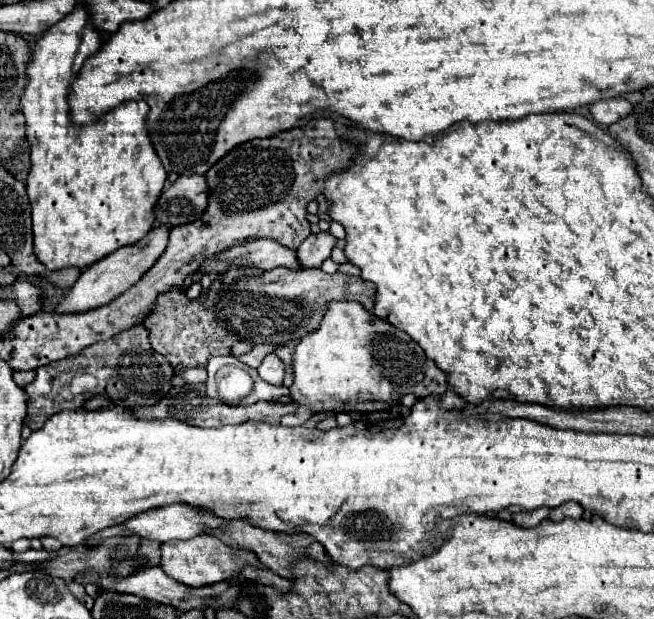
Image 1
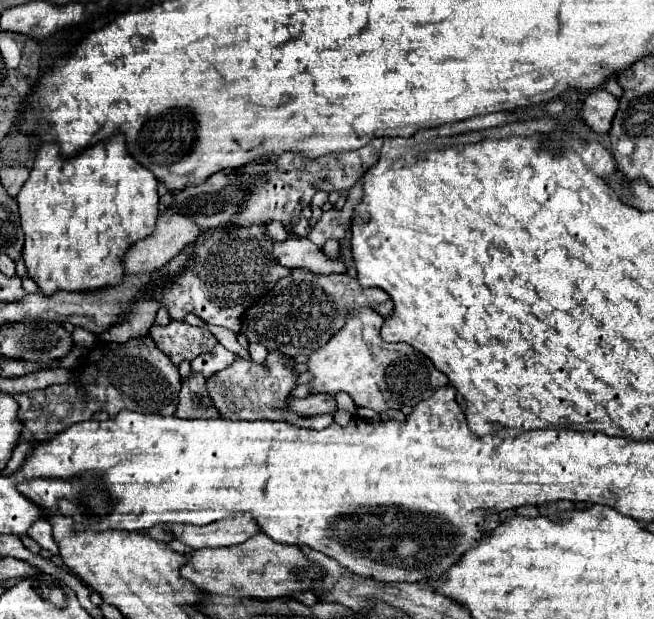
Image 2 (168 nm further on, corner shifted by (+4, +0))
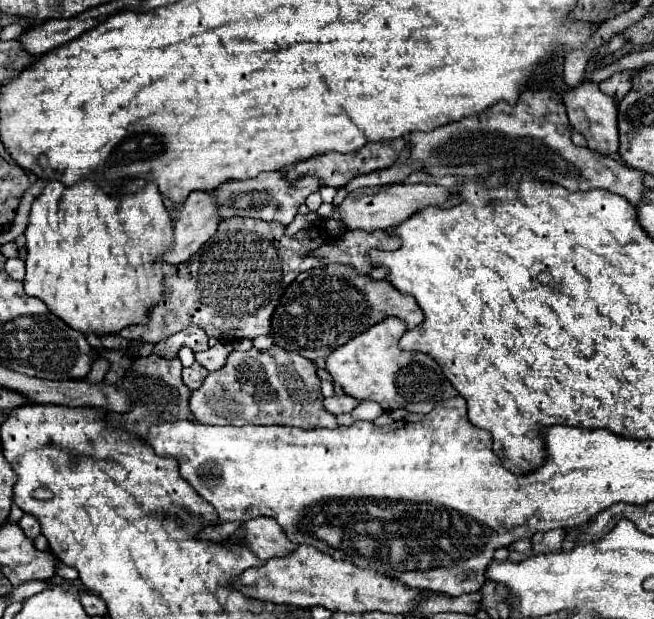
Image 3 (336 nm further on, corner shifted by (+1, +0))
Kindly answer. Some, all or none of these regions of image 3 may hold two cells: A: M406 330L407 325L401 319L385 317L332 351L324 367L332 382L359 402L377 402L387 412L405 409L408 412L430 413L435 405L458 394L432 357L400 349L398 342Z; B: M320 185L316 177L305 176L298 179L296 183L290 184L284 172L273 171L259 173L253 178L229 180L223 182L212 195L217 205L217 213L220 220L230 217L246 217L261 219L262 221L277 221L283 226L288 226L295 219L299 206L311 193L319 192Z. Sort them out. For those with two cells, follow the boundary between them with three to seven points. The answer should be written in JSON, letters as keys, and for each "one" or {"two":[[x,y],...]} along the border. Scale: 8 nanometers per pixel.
{"A":"one","B":"one"}

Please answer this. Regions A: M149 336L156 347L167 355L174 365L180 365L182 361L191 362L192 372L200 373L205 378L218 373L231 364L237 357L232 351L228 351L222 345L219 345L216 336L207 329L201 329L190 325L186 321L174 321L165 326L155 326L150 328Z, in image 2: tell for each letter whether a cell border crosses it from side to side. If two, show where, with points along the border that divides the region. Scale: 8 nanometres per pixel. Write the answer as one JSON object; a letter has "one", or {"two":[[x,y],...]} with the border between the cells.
{"A":{"two":[[217,344],[210,350],[198,354],[190,361]]}}

